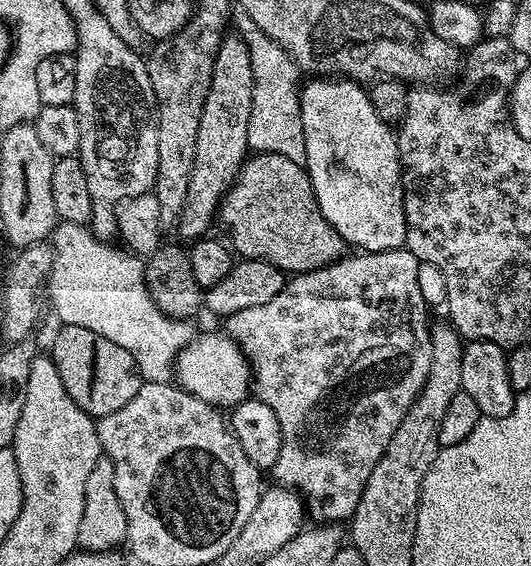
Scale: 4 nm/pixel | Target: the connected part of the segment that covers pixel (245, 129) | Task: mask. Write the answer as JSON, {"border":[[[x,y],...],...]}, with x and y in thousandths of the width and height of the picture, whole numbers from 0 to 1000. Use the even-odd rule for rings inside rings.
{"border":[[[429,57],[420,62],[416,85],[401,106],[401,141],[394,148],[394,170],[386,170],[386,191],[371,226],[371,269],[363,276],[356,346],[348,346],[348,367],[341,367],[333,394],[333,408],[345,420],[373,424],[395,408],[390,405],[397,390],[407,390],[420,345],[435,334],[435,323],[450,309],[452,293],[467,277],[478,161],[469,85],[448,57]]]}

